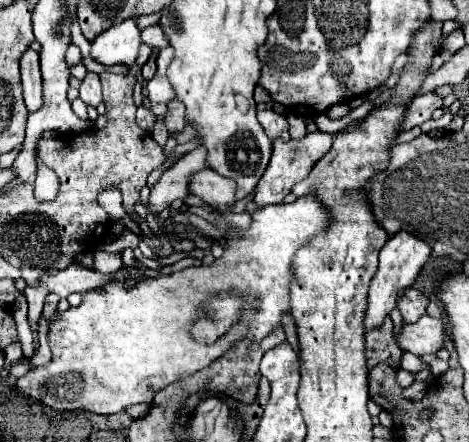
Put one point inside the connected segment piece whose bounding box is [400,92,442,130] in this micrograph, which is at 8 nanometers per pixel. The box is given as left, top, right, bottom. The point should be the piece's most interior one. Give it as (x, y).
(421, 108)

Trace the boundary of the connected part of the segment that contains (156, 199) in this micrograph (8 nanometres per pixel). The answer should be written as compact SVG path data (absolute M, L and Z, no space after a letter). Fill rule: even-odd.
M198 146L192 152L186 152L172 168L168 168L160 176L160 180L152 186L152 192L150 192L152 212L156 210L160 212L174 200L190 196L190 176L208 168L206 158L208 158L206 148Z

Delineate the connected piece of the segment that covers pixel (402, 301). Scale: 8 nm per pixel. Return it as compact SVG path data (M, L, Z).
M406 288L404 294L398 298L398 310L406 324L418 322L418 318L426 312L426 306L428 306L428 296L416 288Z

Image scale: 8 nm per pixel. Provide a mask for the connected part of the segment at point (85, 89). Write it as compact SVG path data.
M92 72L86 74L86 78L82 80L82 86L80 86L80 100L94 108L102 102L102 88L100 88L98 74L92 74Z

